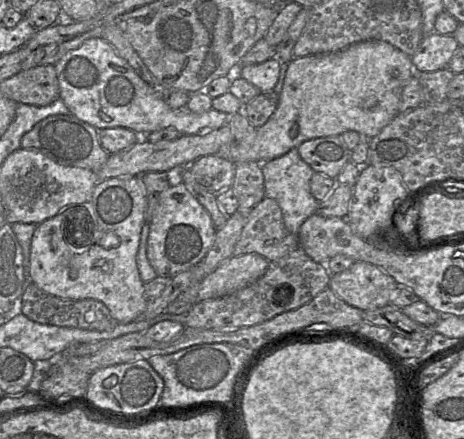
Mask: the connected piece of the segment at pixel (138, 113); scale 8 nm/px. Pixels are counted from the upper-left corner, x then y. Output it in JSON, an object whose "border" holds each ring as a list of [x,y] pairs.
{"border":[[[102,38],[86,40],[78,48],[63,55],[54,66],[59,81],[60,99],[72,115],[96,129],[124,127],[139,136],[145,136],[157,130],[174,127],[181,136],[196,135],[219,129],[229,118],[228,114],[213,108],[201,114],[189,111],[187,106],[183,109],[172,109],[159,92],[146,83]]]}

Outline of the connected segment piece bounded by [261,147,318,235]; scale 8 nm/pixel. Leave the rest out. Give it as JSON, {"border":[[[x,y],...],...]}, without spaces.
{"border":[[[292,148],[288,153],[261,164],[265,197],[274,199],[283,214],[286,229],[292,235],[298,235],[304,221],[318,209],[318,201],[312,195],[310,180],[315,173],[300,157],[298,149]]]}

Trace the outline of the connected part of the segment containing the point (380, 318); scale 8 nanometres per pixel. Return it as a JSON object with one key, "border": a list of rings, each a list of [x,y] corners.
{"border":[[[391,304],[363,311],[363,321],[389,328],[395,335],[411,340],[428,340],[429,342],[435,334],[432,327],[411,320],[402,313],[402,308]]]}

